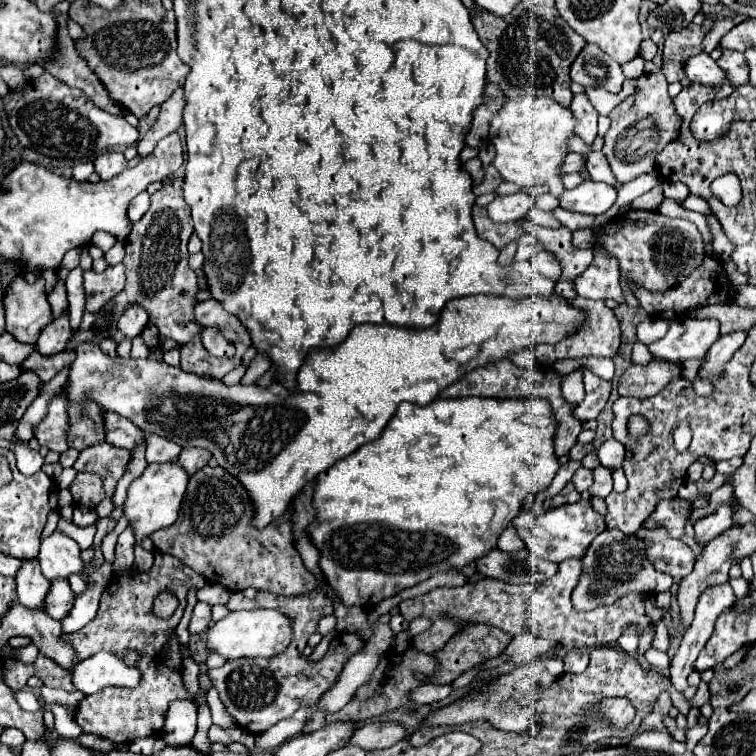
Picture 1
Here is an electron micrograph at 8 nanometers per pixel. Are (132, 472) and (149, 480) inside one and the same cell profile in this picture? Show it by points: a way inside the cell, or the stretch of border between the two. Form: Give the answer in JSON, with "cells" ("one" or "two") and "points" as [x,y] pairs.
{"cells":"two","points":[[124,513],[130,485],[134,482],[134,479],[137,479],[144,472],[144,469],[149,464]]}

